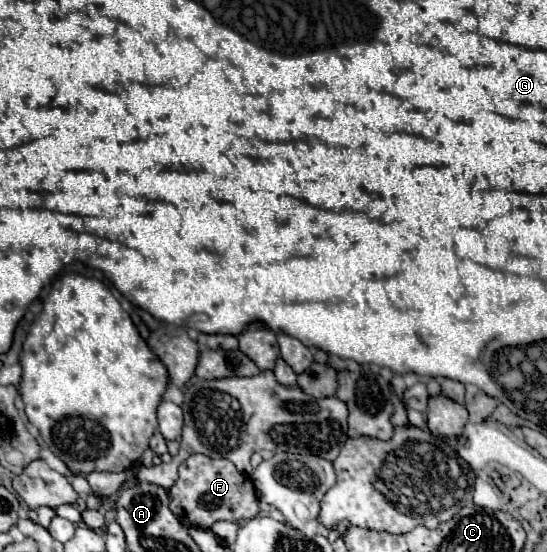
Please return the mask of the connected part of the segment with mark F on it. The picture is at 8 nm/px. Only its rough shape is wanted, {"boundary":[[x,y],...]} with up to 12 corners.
{"boundary":[[190,454],[168,490],[188,526],[260,514],[230,460]]}

